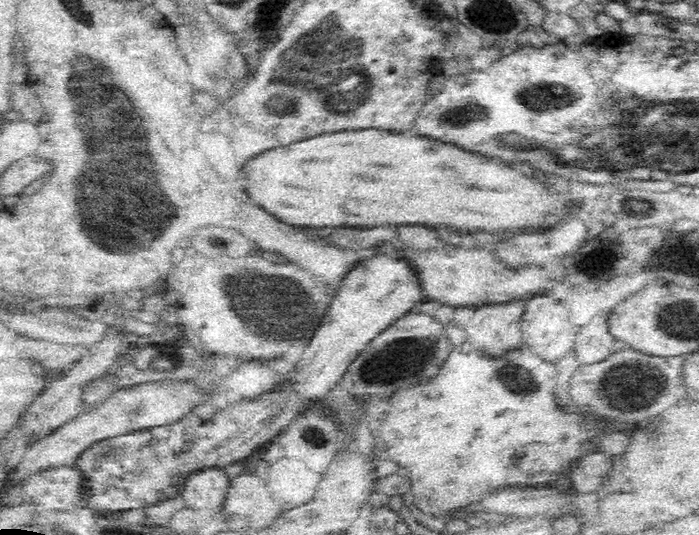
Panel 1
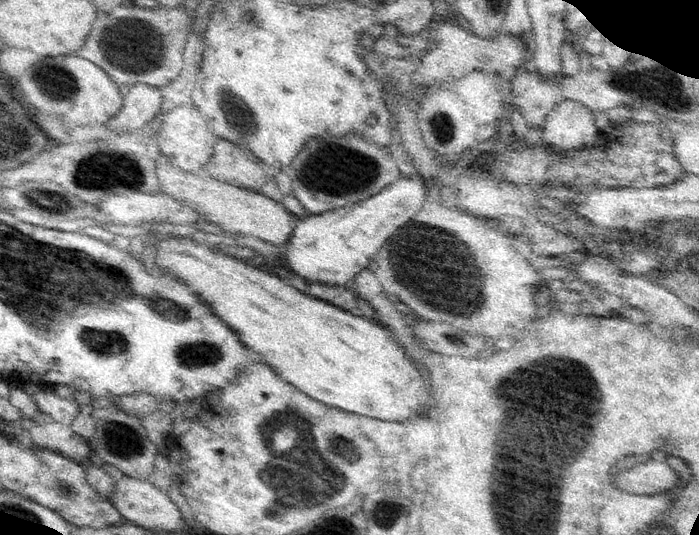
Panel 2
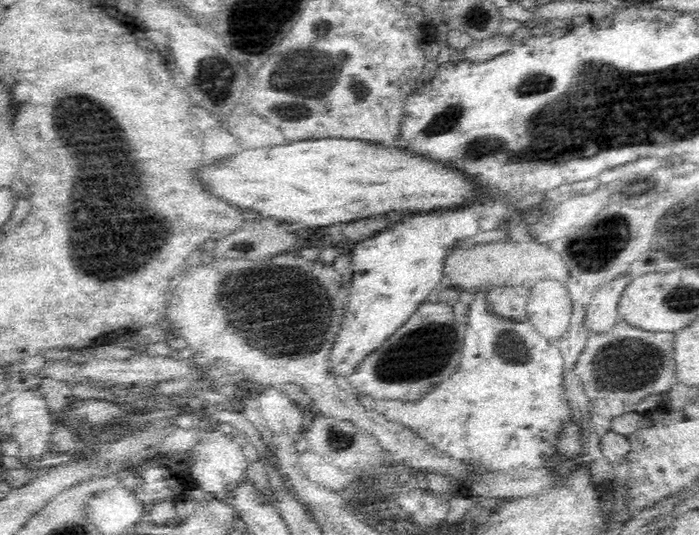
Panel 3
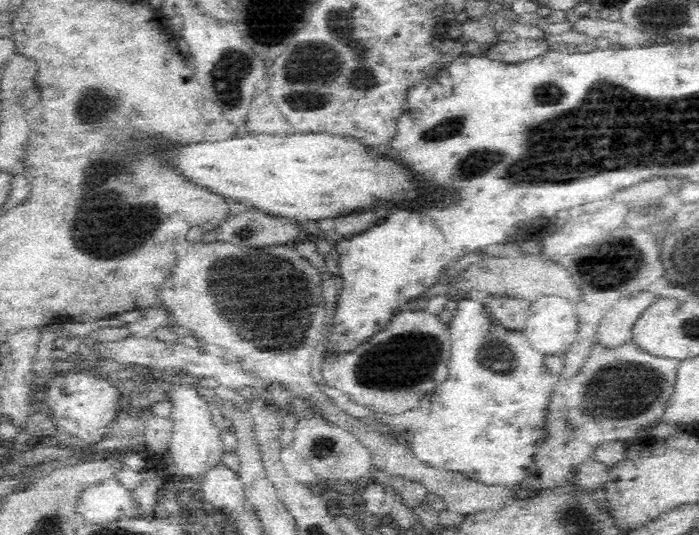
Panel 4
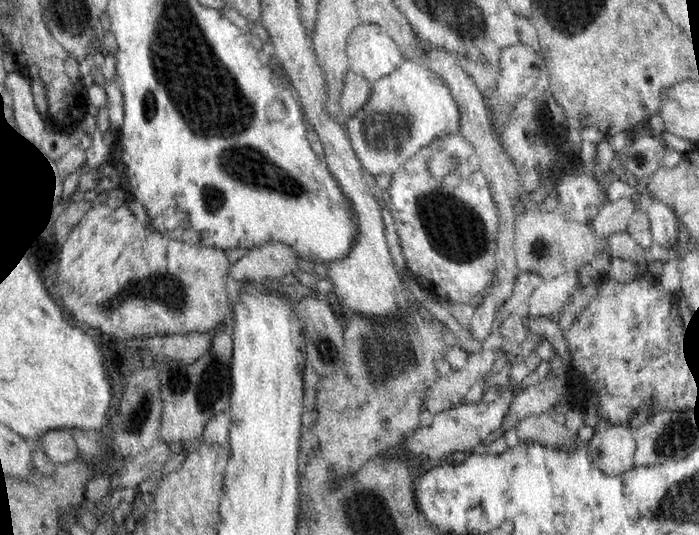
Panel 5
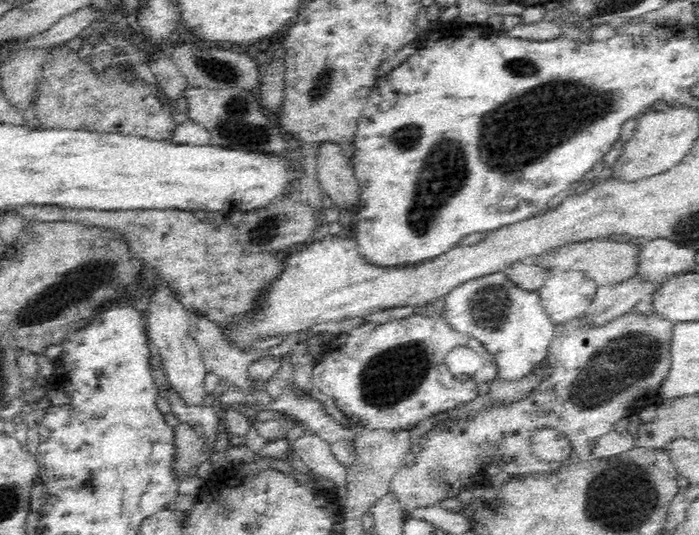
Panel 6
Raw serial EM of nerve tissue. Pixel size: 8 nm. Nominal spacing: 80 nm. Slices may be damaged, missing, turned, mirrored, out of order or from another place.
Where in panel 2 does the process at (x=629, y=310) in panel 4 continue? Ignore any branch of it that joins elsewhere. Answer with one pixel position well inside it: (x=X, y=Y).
(x=141, y=103)

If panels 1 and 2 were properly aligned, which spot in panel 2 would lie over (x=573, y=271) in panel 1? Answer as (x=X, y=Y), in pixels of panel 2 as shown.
(x=140, y=175)

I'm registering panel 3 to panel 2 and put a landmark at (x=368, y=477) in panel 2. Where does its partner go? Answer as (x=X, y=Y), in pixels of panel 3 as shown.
(x=248, y=96)

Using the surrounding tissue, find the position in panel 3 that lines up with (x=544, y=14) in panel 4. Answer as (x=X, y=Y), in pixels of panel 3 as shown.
(x=523, y=5)

